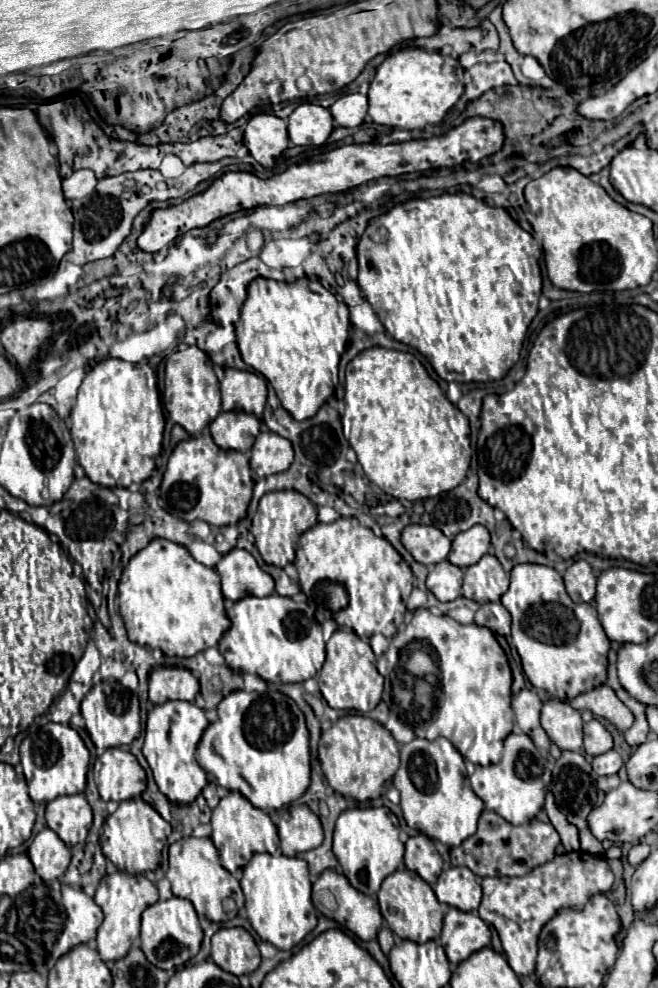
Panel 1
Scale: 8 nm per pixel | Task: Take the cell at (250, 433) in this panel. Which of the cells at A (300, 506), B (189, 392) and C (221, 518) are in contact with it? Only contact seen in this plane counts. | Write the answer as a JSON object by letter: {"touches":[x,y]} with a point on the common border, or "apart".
{"A":"apart","B":{"touches":[213,419]},"C":{"touches":[224,448]}}

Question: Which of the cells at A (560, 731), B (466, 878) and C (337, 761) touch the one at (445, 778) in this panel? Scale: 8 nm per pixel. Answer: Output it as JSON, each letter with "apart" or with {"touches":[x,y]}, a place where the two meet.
{"A":"apart","B":"apart","C":{"touches":[393,775]}}

